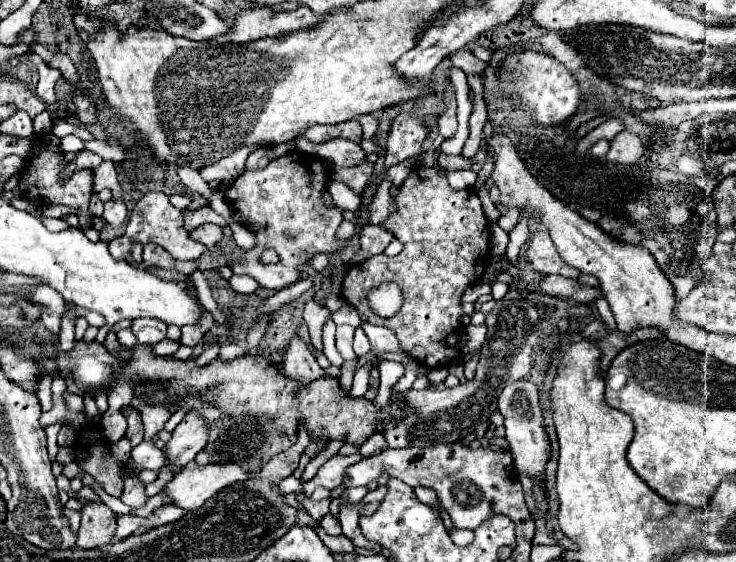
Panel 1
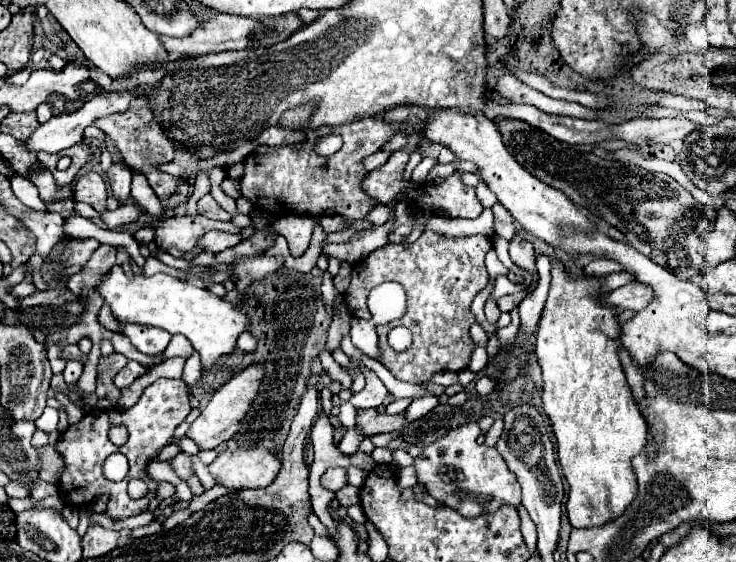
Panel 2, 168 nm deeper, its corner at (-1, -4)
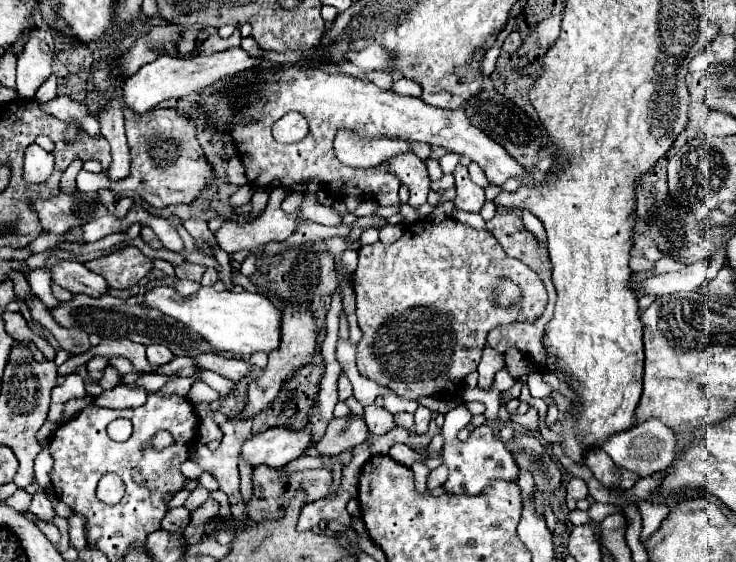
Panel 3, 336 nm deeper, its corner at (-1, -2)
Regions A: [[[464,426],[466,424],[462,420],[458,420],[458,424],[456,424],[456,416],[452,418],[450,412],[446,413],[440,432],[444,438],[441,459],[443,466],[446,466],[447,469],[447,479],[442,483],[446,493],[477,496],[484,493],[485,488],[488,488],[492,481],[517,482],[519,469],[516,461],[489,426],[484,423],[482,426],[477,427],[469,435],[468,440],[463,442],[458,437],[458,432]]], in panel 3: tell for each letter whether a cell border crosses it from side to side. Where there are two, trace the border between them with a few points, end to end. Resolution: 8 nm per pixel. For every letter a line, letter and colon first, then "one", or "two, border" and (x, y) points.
A: one

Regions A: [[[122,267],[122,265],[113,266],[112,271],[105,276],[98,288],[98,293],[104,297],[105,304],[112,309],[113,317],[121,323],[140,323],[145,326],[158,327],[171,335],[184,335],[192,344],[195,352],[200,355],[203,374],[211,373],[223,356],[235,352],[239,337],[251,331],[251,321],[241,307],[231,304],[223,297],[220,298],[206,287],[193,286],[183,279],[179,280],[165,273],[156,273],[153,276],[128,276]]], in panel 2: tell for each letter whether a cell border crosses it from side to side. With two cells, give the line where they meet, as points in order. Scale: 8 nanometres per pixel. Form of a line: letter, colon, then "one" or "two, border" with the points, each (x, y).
A: one

